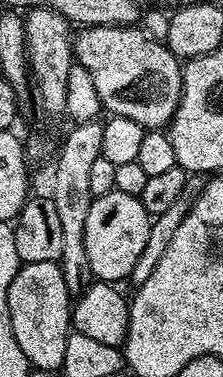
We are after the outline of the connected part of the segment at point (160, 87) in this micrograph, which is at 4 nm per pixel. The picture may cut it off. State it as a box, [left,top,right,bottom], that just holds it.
[73,25,183,130]

